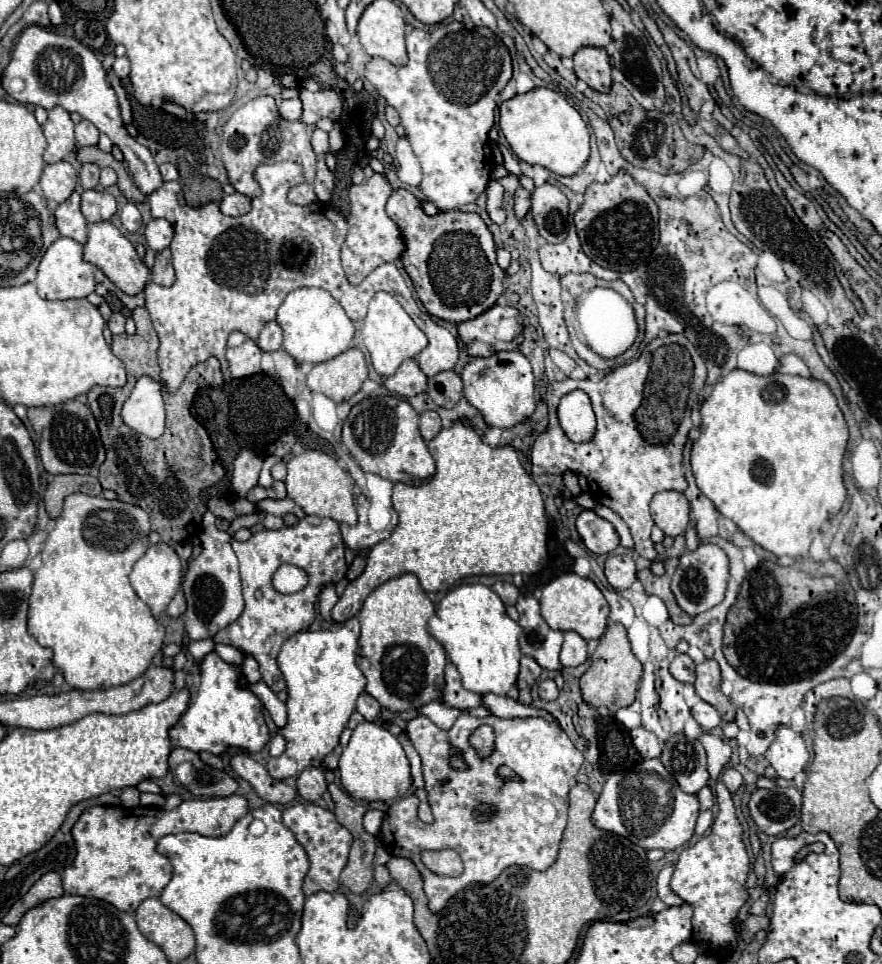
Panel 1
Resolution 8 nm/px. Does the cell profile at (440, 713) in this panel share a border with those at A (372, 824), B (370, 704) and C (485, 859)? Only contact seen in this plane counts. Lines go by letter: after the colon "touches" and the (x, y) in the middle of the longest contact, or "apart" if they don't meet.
A: apart
B: apart
C: touches (437, 725)

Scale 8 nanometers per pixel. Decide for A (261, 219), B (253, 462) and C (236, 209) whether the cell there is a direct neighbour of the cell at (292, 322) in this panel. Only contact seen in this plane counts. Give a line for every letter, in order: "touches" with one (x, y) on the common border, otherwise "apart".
A: touches (326, 291)
B: apart
C: apart

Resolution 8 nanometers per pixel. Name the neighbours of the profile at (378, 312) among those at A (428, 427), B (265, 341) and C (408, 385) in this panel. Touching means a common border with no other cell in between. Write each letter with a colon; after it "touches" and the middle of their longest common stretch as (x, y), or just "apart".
A: apart
B: apart
C: touches (400, 365)

